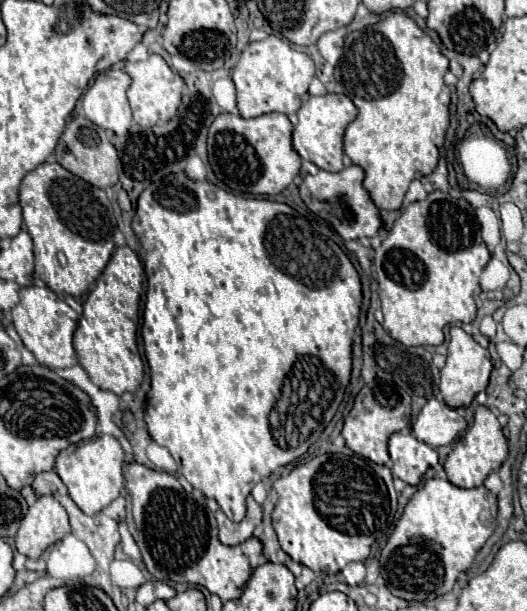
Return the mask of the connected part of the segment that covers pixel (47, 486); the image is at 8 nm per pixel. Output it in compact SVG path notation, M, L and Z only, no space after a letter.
M49 470L49 472L41 472L35 476L33 480L33 488L35 488L35 494L37 496L43 496L43 494L55 494L61 486L61 478L55 470Z

